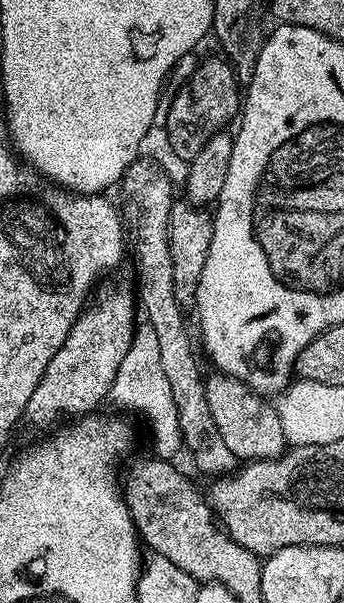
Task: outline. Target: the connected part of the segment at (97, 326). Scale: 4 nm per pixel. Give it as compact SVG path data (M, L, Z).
M113 287L102 295L96 295L92 296L91 302L75 321L75 325L71 325L71 333L67 333L67 341L63 341L55 357L47 361L47 369L39 385L35 385L35 393L31 393L31 401L27 401L25 406L23 419L26 424L29 422L33 427L45 427L48 423L56 424L58 422L56 419L60 415L69 415L68 417L87 415L96 412L100 408L97 406L108 400L109 390L115 381L115 373L119 373L119 365L131 349L135 324L138 322L136 319L139 319L139 307L130 288L128 291L125 287Z

